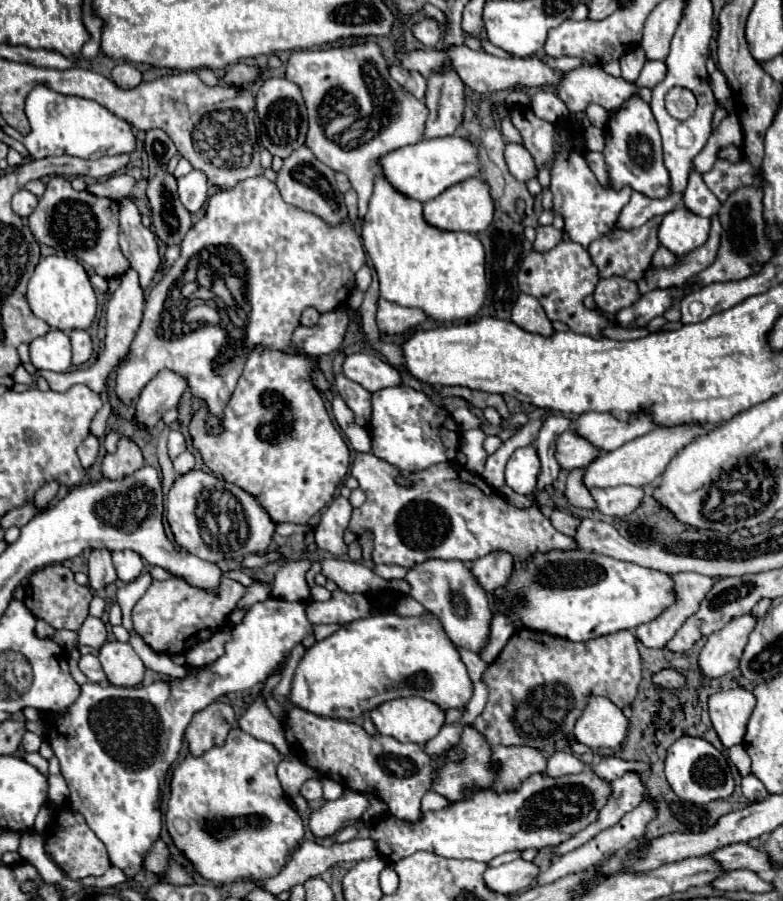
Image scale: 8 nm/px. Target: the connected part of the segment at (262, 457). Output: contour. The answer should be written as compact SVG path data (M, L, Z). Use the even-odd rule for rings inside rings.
M253 350L225 408L225 432L219 436L209 434L205 426L205 418L209 416L207 408L199 410L189 426L193 444L199 448L207 468L221 474L225 482L231 482L255 496L275 524L307 524L311 516L329 504L337 484L349 470L349 448L335 430L323 398L311 380L311 370L317 360L317 356L291 356L279 350Z

